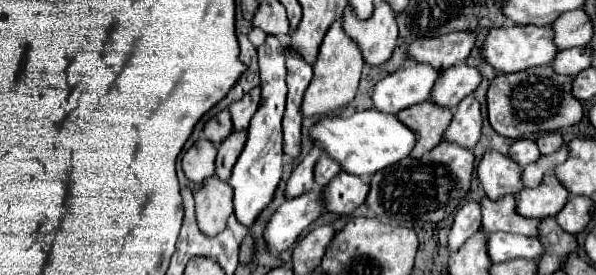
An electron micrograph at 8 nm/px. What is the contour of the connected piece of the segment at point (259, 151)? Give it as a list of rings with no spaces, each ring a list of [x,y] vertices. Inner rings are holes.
[[[268,36],[262,46],[258,46],[258,64],[260,64],[260,88],[262,88],[262,100],[258,106],[258,112],[252,116],[252,122],[248,126],[248,140],[244,146],[244,152],[240,154],[232,176],[230,186],[234,188],[234,214],[238,222],[250,226],[260,210],[266,208],[266,204],[272,200],[274,190],[282,178],[282,114],[286,104],[286,64],[284,64],[284,48],[276,36]]]

